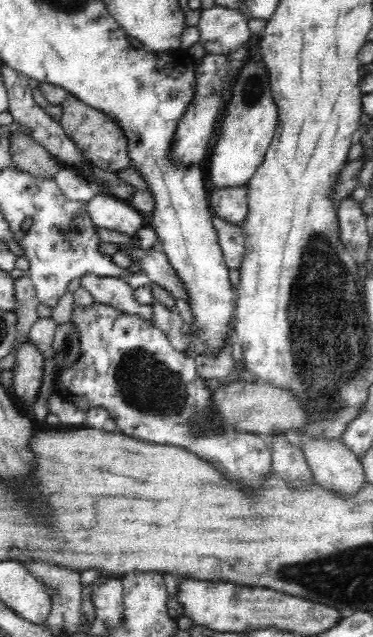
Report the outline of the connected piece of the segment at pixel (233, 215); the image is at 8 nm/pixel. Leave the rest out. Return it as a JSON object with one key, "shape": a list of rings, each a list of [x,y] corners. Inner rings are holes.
{"shape":[[[247,187],[215,189],[209,192],[212,213],[226,222],[242,226],[247,214]]]}

